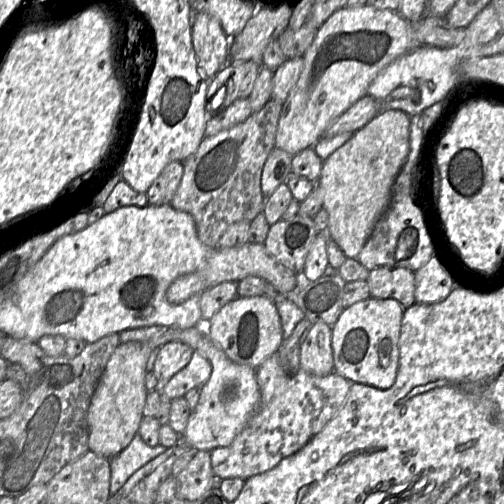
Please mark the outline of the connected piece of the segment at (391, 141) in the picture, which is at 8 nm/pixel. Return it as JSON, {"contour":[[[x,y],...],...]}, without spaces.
{"contour":[[[382,109],[376,117],[357,130],[345,144],[323,161],[316,185],[323,190],[322,208],[329,215],[327,235],[338,244],[347,258],[358,259],[376,223],[390,206],[392,186],[410,152],[410,123],[411,117],[407,113],[401,110]]]}

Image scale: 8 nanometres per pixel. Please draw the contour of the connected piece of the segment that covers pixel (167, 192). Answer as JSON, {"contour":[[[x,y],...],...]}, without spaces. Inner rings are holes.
{"contour":[[[173,161],[165,166],[146,192],[148,204],[169,204],[180,184],[183,169],[183,162],[180,161]]]}

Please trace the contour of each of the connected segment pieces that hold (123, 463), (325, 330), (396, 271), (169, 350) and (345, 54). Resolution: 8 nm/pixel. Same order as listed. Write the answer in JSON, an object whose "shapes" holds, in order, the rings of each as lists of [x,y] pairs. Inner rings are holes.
{"shapes":[[[[137,433],[125,449],[109,460],[110,495],[114,495],[134,472],[166,449],[166,447],[159,444],[153,447],[145,444]]],[[[314,323],[300,347],[300,369],[317,376],[334,371],[332,326]]],[[[378,267],[370,270],[367,282],[371,297],[396,299],[404,308],[416,303],[415,271],[404,267]]],[[[170,341],[159,348],[152,372],[157,383],[154,390],[161,392],[168,381],[191,360],[194,350],[182,342]]],[[[373,6],[344,7],[334,12],[317,30],[316,36],[304,54],[303,70],[282,105],[275,136],[275,147],[295,155],[313,147],[327,128],[359,99],[368,95],[375,77],[402,55],[426,46],[415,33],[410,21],[398,11],[380,10]]]]}

